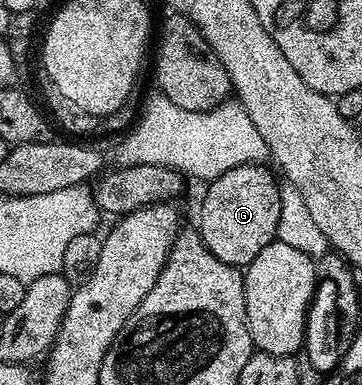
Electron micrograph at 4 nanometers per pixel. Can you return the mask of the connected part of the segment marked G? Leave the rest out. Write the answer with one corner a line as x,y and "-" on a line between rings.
247,162
238,168
230,168
221,178
214,178
207,183
204,199
200,202
200,226
198,233
200,239
206,244
218,260
237,268
246,268
266,248
271,242
277,241
276,229
280,219
280,191
281,183
276,183
277,175
271,169
267,170
267,165

